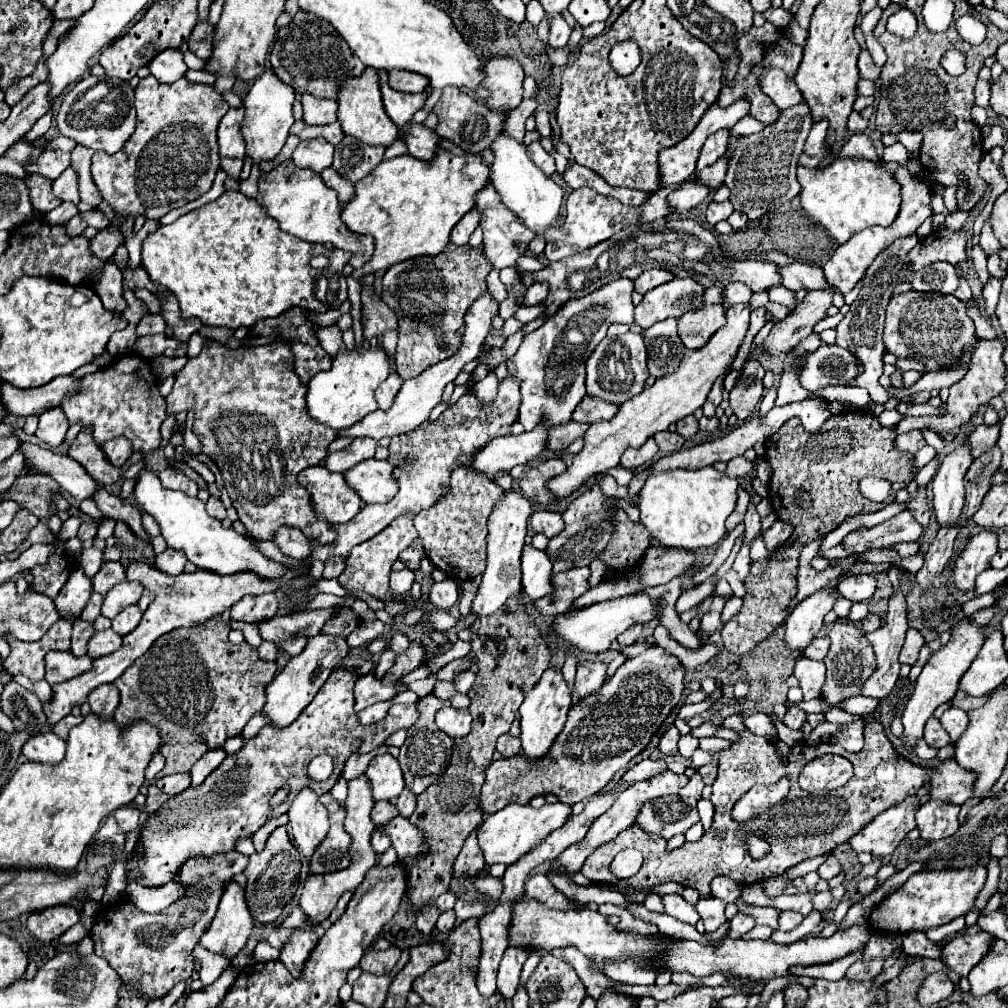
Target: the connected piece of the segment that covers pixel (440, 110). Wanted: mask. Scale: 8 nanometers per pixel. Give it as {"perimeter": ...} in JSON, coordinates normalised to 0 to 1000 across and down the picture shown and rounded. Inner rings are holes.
{"perimeter":[[[441,86],[439,88],[439,94],[438,94],[436,102],[432,104],[432,112],[436,116],[434,134],[439,136],[439,138],[445,138],[449,142],[453,142],[463,152],[475,152],[475,150],[483,148],[491,140],[491,136],[499,130],[499,124],[503,120],[501,114],[491,112],[491,110],[475,104],[473,100],[465,98],[463,94],[459,94],[451,86]]]}

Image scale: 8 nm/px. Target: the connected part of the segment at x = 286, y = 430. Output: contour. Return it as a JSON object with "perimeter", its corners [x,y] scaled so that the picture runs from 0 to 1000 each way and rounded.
{"perimeter":[[[203,336],[201,348],[195,354],[186,356],[184,364],[174,374],[172,388],[166,392],[166,412],[191,408],[191,428],[199,436],[201,449],[217,463],[231,503],[237,509],[237,517],[253,535],[269,535],[277,521],[297,523],[305,533],[318,539],[328,539],[332,535],[328,521],[313,513],[305,487],[295,479],[295,469],[322,455],[326,439],[334,434],[332,426],[326,426],[305,412],[303,390],[305,384],[299,382],[297,374],[291,370],[291,352],[287,342],[267,340],[225,346],[211,336]]]}

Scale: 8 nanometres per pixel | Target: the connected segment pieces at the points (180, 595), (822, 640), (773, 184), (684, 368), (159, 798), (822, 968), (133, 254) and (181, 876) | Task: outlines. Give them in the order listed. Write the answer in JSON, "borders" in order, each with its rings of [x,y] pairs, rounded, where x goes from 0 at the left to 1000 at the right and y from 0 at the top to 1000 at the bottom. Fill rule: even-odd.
{"borders":[[[[130,557],[126,561],[126,574],[130,574],[130,576],[134,574],[134,576],[142,578],[144,584],[154,588],[154,596],[142,608],[142,616],[136,620],[136,624],[132,624],[126,632],[122,632],[120,644],[116,644],[114,648],[110,648],[106,652],[94,654],[94,660],[90,666],[86,666],[70,676],[53,680],[53,695],[51,695],[51,699],[43,699],[43,705],[51,719],[55,719],[64,709],[68,709],[74,699],[82,699],[86,695],[86,689],[94,682],[98,682],[102,678],[112,678],[128,660],[134,658],[134,654],[138,654],[152,640],[152,636],[156,636],[166,626],[172,626],[176,622],[197,620],[213,610],[219,610],[223,604],[227,604],[241,590],[247,590],[247,588],[259,590],[259,588],[275,586],[279,582],[277,576],[257,576],[257,572],[253,572],[253,568],[229,568],[229,572],[217,572],[217,568],[209,568],[205,564],[193,564],[191,568],[182,566],[176,572],[166,572],[162,566],[154,564],[152,561],[148,561],[144,557]]],[[[814,630],[797,646],[797,650],[801,654],[816,654],[820,650],[820,644],[822,644],[822,632]]],[[[793,102],[793,104],[789,104],[789,106],[783,106],[783,108],[779,108],[779,110],[775,110],[775,114],[773,114],[773,118],[771,118],[769,122],[765,122],[765,124],[761,124],[761,126],[757,128],[757,132],[747,132],[745,136],[723,136],[723,146],[721,146],[721,152],[723,152],[725,156],[723,156],[723,166],[721,166],[721,176],[719,176],[719,184],[721,184],[723,188],[725,188],[725,197],[723,197],[723,199],[727,201],[727,205],[729,205],[729,209],[735,209],[735,211],[739,211],[739,213],[741,213],[743,217],[753,217],[753,215],[757,215],[759,211],[763,211],[763,209],[767,209],[767,207],[771,207],[773,203],[777,203],[779,199],[785,199],[785,197],[787,197],[787,195],[789,195],[789,193],[791,193],[791,191],[795,189],[795,186],[793,186],[793,180],[791,180],[791,162],[793,162],[793,152],[797,152],[797,144],[799,144],[799,138],[801,138],[801,132],[803,132],[803,128],[805,128],[805,124],[807,124],[807,116],[805,116],[805,110],[803,110],[803,106],[801,106],[799,102]],[[741,178],[751,178],[751,180],[741,180]],[[739,180],[741,180],[741,182],[745,182],[745,184],[733,184],[733,186],[737,186],[737,188],[733,188],[733,186],[731,186],[731,182],[739,182]]],[[[725,303],[721,307],[721,320],[697,342],[697,346],[682,348],[676,356],[676,362],[668,372],[652,376],[646,384],[638,386],[638,390],[630,392],[628,396],[620,398],[612,412],[604,418],[594,418],[584,424],[578,438],[580,443],[576,449],[568,453],[568,459],[563,463],[563,467],[543,479],[543,483],[549,487],[551,493],[564,493],[570,485],[574,485],[586,471],[602,469],[604,465],[614,461],[614,453],[620,443],[636,443],[644,432],[650,432],[654,428],[660,428],[666,420],[678,416],[680,412],[686,412],[689,406],[697,404],[709,376],[721,368],[721,364],[727,360],[741,328],[743,328],[743,313],[745,303]]],[[[150,777],[150,779],[148,779],[148,787],[146,787],[146,797],[144,797],[144,807],[146,807],[146,809],[154,807],[156,803],[160,803],[160,799],[162,799],[164,795],[166,795],[166,789],[164,789],[160,783],[156,783],[154,777]]],[[[850,943],[846,947],[840,947],[832,953],[826,953],[826,955],[820,955],[820,957],[805,957],[805,959],[789,959],[785,961],[785,967],[797,967],[797,969],[807,969],[807,971],[820,971],[820,973],[832,973],[838,969],[840,961],[850,953],[854,951],[856,943]]],[[[126,215],[119,227],[124,236],[123,243],[127,249],[127,261],[130,263],[130,267],[134,267],[134,265],[140,263],[140,245],[142,239],[150,229],[154,229],[158,225],[158,219],[146,219],[136,231],[132,228],[132,224],[133,217]]],[[[237,844],[213,846],[209,854],[205,854],[205,850],[189,850],[174,870],[182,880],[186,880],[184,888],[154,908],[136,902],[128,892],[118,894],[118,898],[114,896],[104,900],[94,908],[94,916],[90,920],[94,947],[102,947],[118,965],[126,981],[140,985],[144,993],[164,989],[178,973],[186,973],[189,969],[189,943],[201,924],[209,918],[225,874],[235,866],[241,866],[245,854],[247,850]]]]}

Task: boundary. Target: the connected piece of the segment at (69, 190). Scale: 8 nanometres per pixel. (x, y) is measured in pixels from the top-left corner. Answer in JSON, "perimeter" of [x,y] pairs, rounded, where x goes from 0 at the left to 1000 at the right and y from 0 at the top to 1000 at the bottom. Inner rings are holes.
{"perimeter":[[[68,166],[59,178],[53,180],[53,191],[55,191],[61,199],[70,199],[70,201],[76,201],[76,199],[78,199],[76,174],[74,174],[74,168],[72,168],[72,166]]]}

